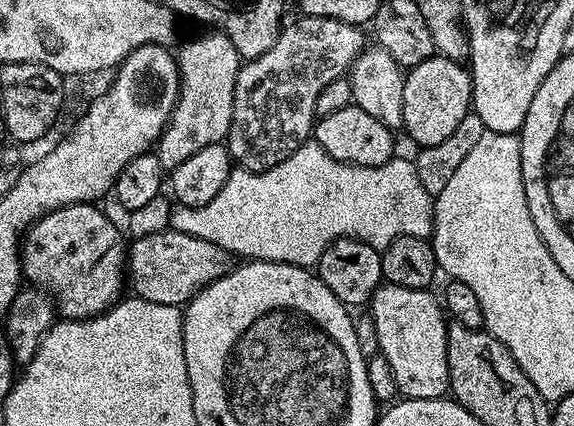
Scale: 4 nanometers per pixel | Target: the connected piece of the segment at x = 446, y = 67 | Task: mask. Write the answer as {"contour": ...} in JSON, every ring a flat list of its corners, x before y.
{"contour":[[440,55,425,58,423,62,406,70,403,79,405,103,402,128,416,141,416,146,444,142,459,126,461,119,472,112,471,70,462,61]]}

